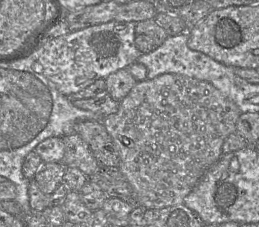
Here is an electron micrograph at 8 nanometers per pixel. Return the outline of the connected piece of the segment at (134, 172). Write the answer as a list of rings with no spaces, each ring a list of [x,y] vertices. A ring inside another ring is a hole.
[[[166,73],[153,79],[146,79],[144,81],[137,82],[129,94],[120,101],[118,111],[115,114],[111,114],[103,118],[102,123],[116,145],[119,154],[118,168],[131,185],[136,195],[137,206],[148,210],[183,204],[186,196],[195,188],[208,169],[212,167],[223,155],[223,143],[230,134],[236,132],[236,123],[241,114],[242,112],[239,107],[233,101],[224,96],[212,84],[179,74]]]

